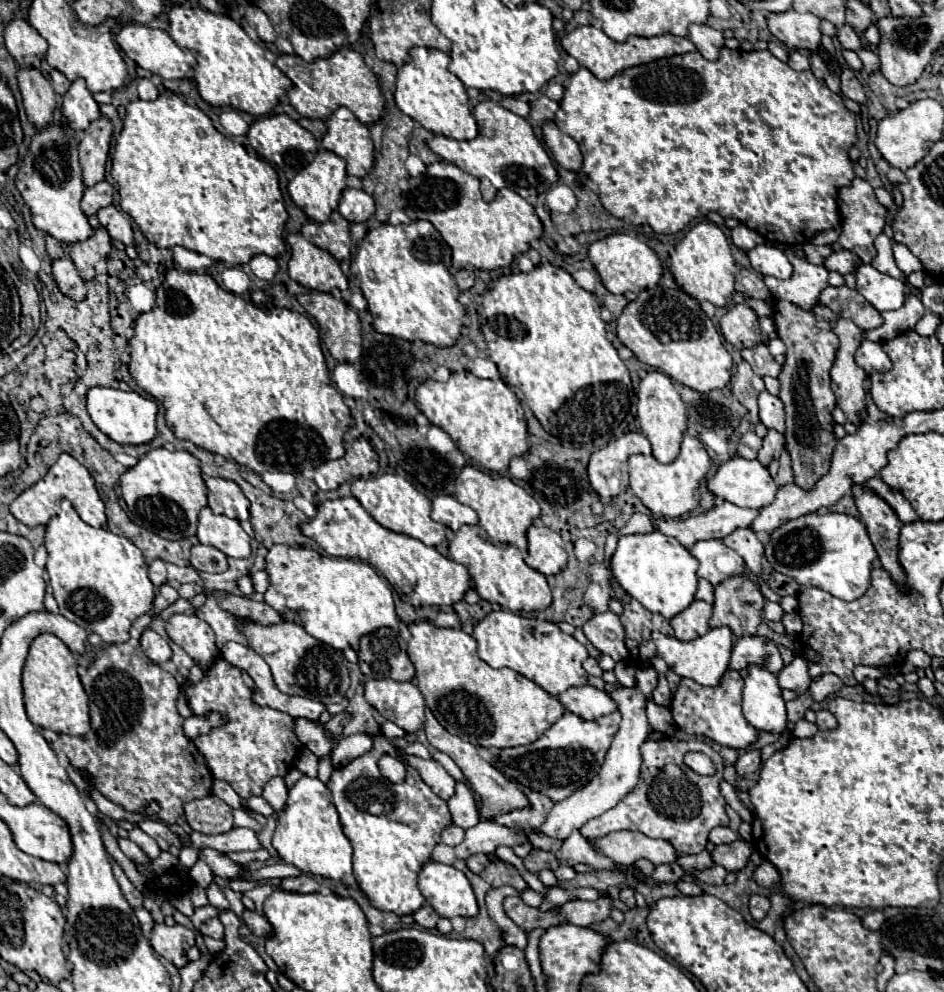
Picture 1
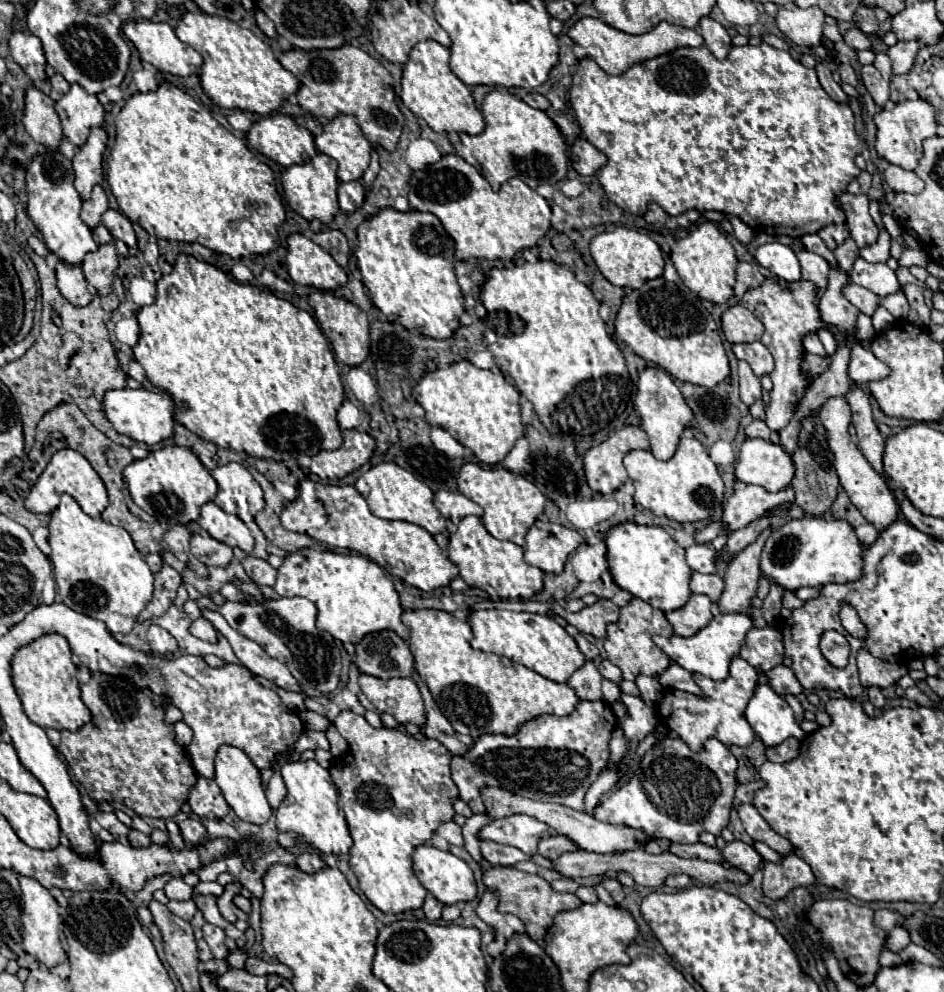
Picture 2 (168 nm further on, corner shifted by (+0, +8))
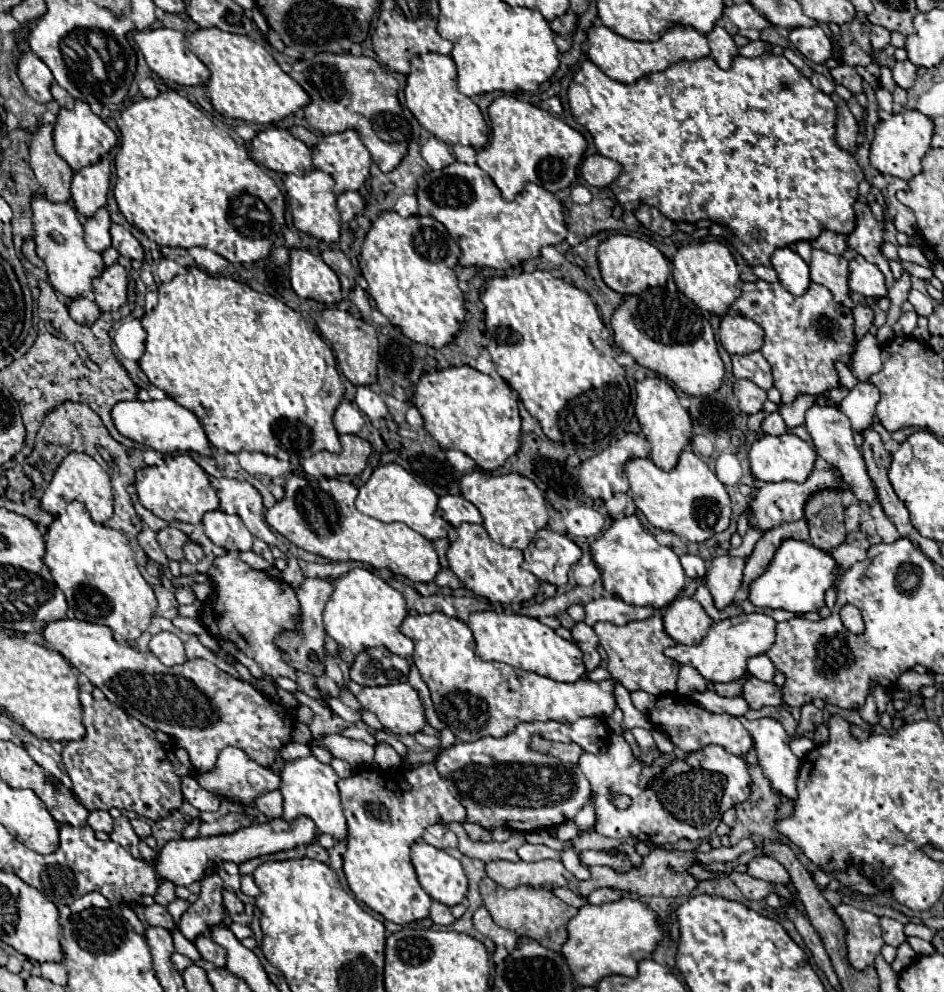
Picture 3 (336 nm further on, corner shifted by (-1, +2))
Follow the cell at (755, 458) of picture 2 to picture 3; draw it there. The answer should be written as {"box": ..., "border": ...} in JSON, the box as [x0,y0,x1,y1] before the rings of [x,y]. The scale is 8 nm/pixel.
{"box":[748,434,816,482],"border":[[[782,434],[782,436],[762,436],[756,440],[748,452],[750,468],[756,480],[760,482],[804,482],[808,474],[814,470],[816,462],[816,452],[798,436],[794,434]]]}

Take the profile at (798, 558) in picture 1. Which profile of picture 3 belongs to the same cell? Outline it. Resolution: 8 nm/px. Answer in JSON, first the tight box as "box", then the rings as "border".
{"box":[748,538,838,614],"border":[[[788,538],[778,546],[766,572],[750,584],[748,598],[760,608],[784,608],[794,614],[818,612],[824,606],[824,592],[836,582],[836,566],[838,562],[830,552],[818,550],[810,542]]]}

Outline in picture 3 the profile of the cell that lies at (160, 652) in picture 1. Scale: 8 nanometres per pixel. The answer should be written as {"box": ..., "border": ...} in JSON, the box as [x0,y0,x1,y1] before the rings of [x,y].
{"box":[150,632,186,666],"border":[[[172,632],[154,634],[152,640],[150,640],[150,652],[166,666],[176,666],[176,664],[186,662],[184,646],[182,646],[180,638]]]}

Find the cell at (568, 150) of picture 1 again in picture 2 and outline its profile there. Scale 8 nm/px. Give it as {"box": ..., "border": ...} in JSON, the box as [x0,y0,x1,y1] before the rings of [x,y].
{"box":[571,138,607,176],"border":[[[577,138],[571,146],[571,162],[581,176],[593,176],[607,164],[607,156],[585,138]]]}

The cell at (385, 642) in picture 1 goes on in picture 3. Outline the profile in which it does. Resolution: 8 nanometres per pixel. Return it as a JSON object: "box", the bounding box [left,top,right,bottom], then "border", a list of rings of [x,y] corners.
{"box":[350,646,410,686],"border":[[[384,646],[366,648],[350,668],[350,678],[362,686],[386,686],[408,682],[410,664],[406,658],[390,652]]]}

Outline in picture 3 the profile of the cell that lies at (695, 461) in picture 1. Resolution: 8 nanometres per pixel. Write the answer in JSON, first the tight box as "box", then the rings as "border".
{"box":[626,448,730,542],"border":[[[686,448],[674,470],[666,472],[658,468],[650,458],[634,458],[626,462],[626,474],[630,480],[632,498],[636,508],[646,520],[660,528],[674,532],[688,542],[704,542],[712,534],[722,532],[730,524],[730,498],[724,484],[708,468],[708,464],[692,450]]]}

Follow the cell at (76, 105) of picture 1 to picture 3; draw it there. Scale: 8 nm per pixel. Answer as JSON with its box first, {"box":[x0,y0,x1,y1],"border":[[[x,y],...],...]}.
{"box":[54,102,116,170],"border":[[[76,102],[72,110],[60,108],[54,126],[54,144],[56,152],[70,164],[70,168],[80,170],[84,166],[94,164],[104,154],[108,154],[116,146],[116,134],[106,126],[106,122],[98,114],[90,110],[86,102]]]}

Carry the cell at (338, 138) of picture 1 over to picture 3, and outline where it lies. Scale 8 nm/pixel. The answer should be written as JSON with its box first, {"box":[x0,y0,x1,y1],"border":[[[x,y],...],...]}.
{"box":[312,130,372,194],"border":[[[356,130],[324,136],[312,148],[312,158],[318,170],[328,172],[336,180],[334,194],[360,190],[370,176],[372,156]]]}

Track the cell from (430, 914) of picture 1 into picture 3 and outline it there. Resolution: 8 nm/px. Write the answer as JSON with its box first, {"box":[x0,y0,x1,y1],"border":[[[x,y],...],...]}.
{"box":[430,902,454,926],"border":[[[432,902],[432,908],[430,908],[430,918],[434,924],[442,924],[442,926],[450,926],[454,922],[454,916],[450,912],[448,906],[440,904],[440,902]]]}

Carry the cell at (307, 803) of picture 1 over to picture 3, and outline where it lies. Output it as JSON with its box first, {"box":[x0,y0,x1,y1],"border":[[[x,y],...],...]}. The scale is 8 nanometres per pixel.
{"box":[280,756,348,842],"border":[[[314,756],[286,762],[286,766],[280,774],[280,792],[284,796],[284,818],[288,822],[292,822],[294,818],[308,816],[316,824],[318,832],[330,834],[338,842],[346,842],[348,826],[346,826],[346,818],[344,818],[342,804],[340,804],[336,782],[338,782],[336,772],[328,764],[318,762]]]}

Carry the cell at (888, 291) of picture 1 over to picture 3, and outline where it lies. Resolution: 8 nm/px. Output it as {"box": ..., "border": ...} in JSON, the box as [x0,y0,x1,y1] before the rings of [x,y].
{"box":[848,256,888,298],"border":[[[856,256],[850,260],[850,276],[848,284],[852,292],[864,294],[868,298],[880,298],[888,294],[884,274],[870,262],[866,262],[862,256]]]}

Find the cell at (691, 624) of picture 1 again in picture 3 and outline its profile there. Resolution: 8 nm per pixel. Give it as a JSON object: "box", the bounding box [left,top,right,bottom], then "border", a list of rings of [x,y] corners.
{"box":[664,594,712,644],"border":[[[680,594],[664,612],[664,630],[668,628],[668,636],[680,644],[698,644],[712,622],[702,604],[686,594]]]}

